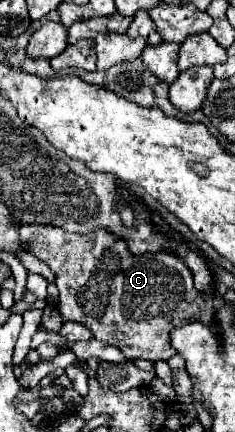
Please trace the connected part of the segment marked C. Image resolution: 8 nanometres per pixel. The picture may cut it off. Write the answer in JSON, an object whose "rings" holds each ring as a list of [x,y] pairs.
{"rings":[[[20,223],[18,235],[22,245],[54,271],[54,283],[60,291],[56,311],[60,313],[62,323],[76,321],[86,325],[98,341],[118,347],[128,359],[168,361],[176,353],[168,339],[168,333],[174,327],[184,325],[186,321],[202,321],[202,323],[214,321],[216,313],[214,295],[200,293],[194,287],[190,269],[176,255],[170,255],[166,251],[134,255],[130,253],[130,247],[122,237],[114,237],[114,233],[106,229],[96,229],[88,235],[80,235],[80,233],[66,233],[64,229],[58,229],[54,225]]]}

